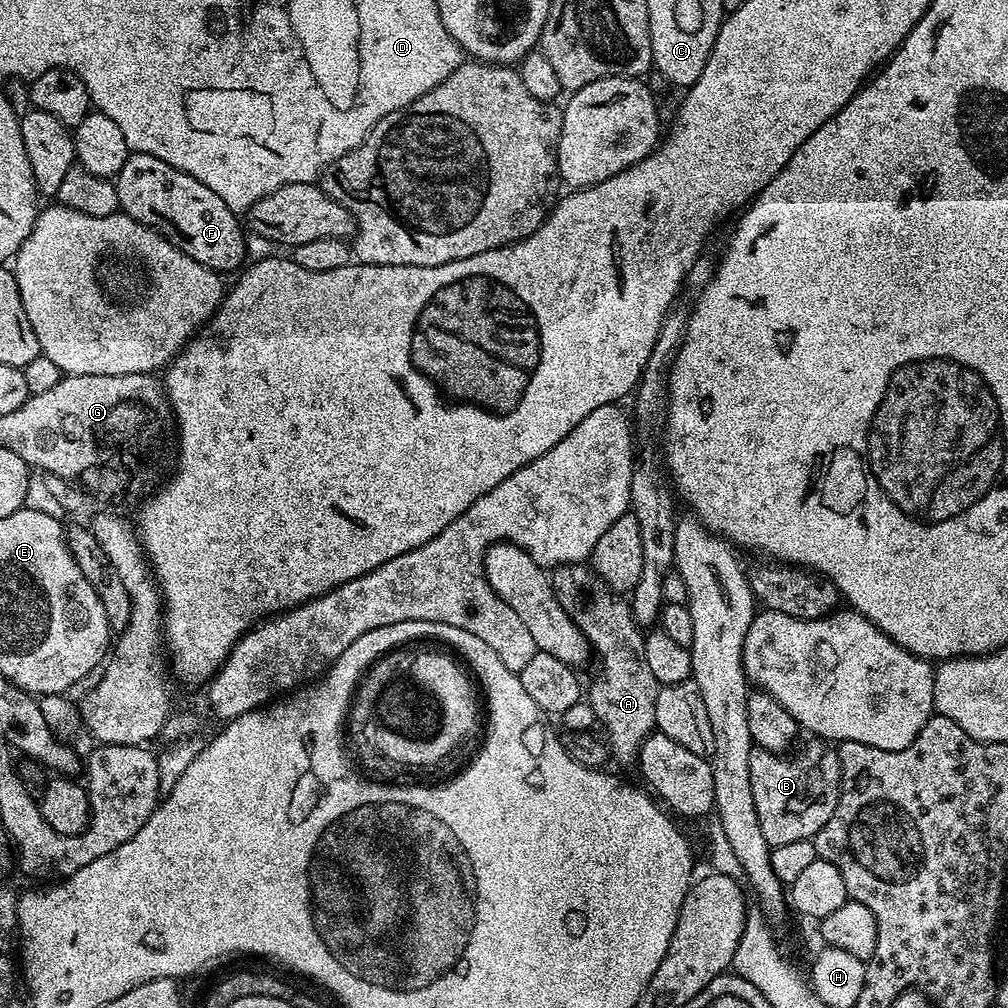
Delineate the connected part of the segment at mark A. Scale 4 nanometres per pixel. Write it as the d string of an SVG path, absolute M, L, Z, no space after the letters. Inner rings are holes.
M587 563L561 564L551 573L550 583L562 610L570 614L572 621L582 630L582 634L588 640L589 649L600 655L600 665L596 668L596 677L592 685L587 685L586 700L592 705L599 727L604 727L603 735L611 759L620 764L635 765L640 759L640 747L642 742L656 728L654 718L654 702L658 702L658 694L662 685L654 678L650 671L650 665L646 662L646 650L644 649L645 633L641 625L632 617L632 605L623 595L617 594L608 587L608 583L592 571Z

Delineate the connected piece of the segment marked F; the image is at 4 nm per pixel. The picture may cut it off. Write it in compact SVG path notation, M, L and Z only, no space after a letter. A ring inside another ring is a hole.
M133 152L114 177L114 183L120 211L125 216L160 232L170 243L194 258L194 262L221 274L235 273L245 263L246 232L241 217L226 206L220 192L210 190L210 186L202 186L198 178L190 178L190 174L174 170L174 166L166 166L166 162L162 162L162 158L154 158L154 154Z

